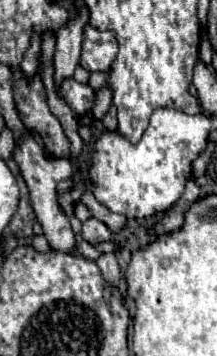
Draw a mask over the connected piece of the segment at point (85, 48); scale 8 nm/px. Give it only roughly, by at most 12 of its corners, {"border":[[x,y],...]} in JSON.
{"border":[[84,27],[80,65],[108,71],[118,53],[110,31]]}

